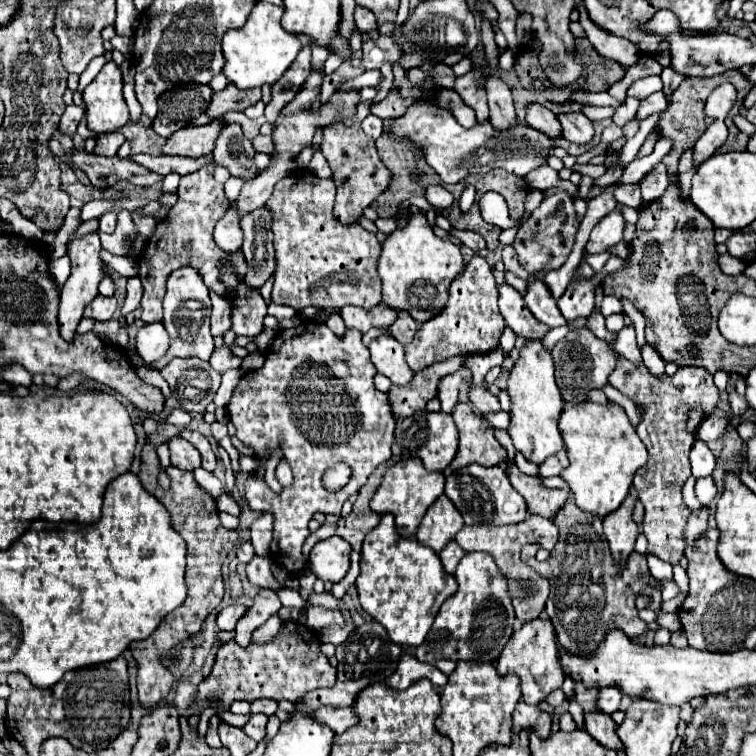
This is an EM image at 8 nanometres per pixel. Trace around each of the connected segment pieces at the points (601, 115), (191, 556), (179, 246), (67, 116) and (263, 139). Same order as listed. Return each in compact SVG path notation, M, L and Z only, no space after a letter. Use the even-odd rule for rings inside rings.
M585 106L584 114L591 121L601 121L606 118L612 118L615 113L615 109L610 106L606 107L593 107L593 106Z
M145 446L141 454L141 470L139 470L139 480L143 488L153 494L171 514L171 526L183 536L187 544L187 570L185 570L185 584L189 588L189 594L185 602L159 624L159 628L145 640L133 642L131 652L139 664L137 672L137 690L139 690L139 700L145 708L157 706L165 696L169 694L175 678L171 670L161 664L161 656L169 656L175 652L175 646L185 642L189 636L197 634L201 630L203 620L221 604L223 600L223 580L221 580L221 564L227 558L229 550L237 544L239 532L237 530L227 530L221 526L219 516L217 516L217 506L215 500L195 482L191 472L183 472L179 468L167 468L167 476L171 478L171 486L167 490L161 490L157 484L159 476L159 458L153 446Z
M201 168L195 174L183 176L177 190L177 204L169 210L167 218L161 220L153 232L153 236L147 240L145 252L139 260L139 278L143 282L143 300L141 300L141 318L145 322L159 322L163 318L163 292L167 276L181 268L181 266L195 266L201 270L201 276L205 284L215 292L225 292L223 284L219 282L219 268L223 266L225 252L221 252L211 236L217 220L227 212L229 200L223 192L223 184L215 182L213 168Z
M75 104L67 106L65 112L63 112L63 116L61 116L61 126L59 126L59 130L65 132L65 134L77 132L77 124L79 124L81 118L83 118L83 108L81 108L81 106L75 106Z
M255 136L253 138L253 148L255 148L255 152L265 152L265 154L271 154L273 152L273 140L271 140L271 136Z

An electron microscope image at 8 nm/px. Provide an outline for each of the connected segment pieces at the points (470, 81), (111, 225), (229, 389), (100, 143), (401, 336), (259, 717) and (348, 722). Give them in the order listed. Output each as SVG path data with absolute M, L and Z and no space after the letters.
M474 69L464 76L457 77L452 89L474 109L477 121L482 122L489 118L489 108L486 91L479 86L480 76L480 72Z
M107 212L99 218L99 228L107 234L111 234L115 230L115 226L117 226L117 214L115 212Z
M231 370L231 372L225 372L225 374L223 374L223 382L221 382L221 386L219 386L217 394L215 394L215 404L217 404L219 408L225 408L225 406L227 406L231 394L233 394L237 382L243 378L243 374L245 374L243 370Z
M121 132L101 134L101 136L97 136L97 146L93 152L99 156L115 156L123 142L125 142L125 136Z
M399 312L399 318L389 326L389 334L399 342L399 344L409 344L419 330L419 322L415 322L409 312Z
M255 714L255 716L251 716L251 720L245 724L245 734L249 736L249 738L253 738L255 742L261 742L263 738L265 738L265 726L267 726L267 716L265 714Z
M319 708L313 712L313 716L319 722L327 724L337 734L343 734L347 728L351 728L359 722L353 708Z

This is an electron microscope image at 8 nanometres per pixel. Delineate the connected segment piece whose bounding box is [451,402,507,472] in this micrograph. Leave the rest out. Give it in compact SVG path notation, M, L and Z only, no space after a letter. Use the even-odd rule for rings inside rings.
M459 402L453 412L453 420L459 428L459 450L451 462L451 470L459 470L467 464L499 466L505 462L507 452L493 436L493 428L471 410L469 404Z

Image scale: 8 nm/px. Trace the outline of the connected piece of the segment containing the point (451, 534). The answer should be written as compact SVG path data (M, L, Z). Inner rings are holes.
M439 496L439 500L427 510L427 516L423 518L423 524L419 524L415 538L423 546L441 552L445 544L451 542L461 528L463 518L459 516L459 510L455 510L447 496Z

